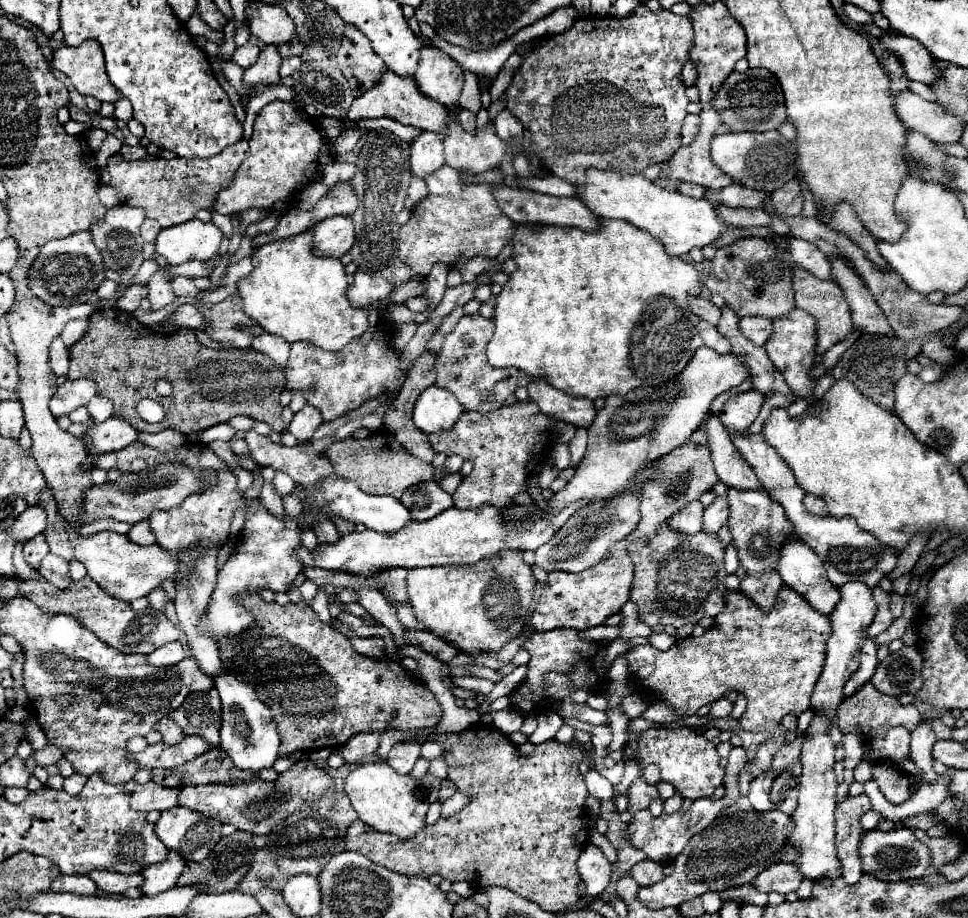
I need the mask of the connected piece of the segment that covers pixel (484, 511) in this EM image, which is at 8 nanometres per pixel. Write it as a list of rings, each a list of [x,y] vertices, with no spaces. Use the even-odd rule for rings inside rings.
[[[709,347],[697,349],[693,355],[693,361],[685,367],[681,377],[675,377],[669,385],[663,385],[659,389],[655,387],[641,387],[629,391],[629,397],[607,397],[605,407],[597,413],[593,425],[587,429],[589,441],[587,441],[587,451],[575,469],[573,479],[557,493],[553,493],[551,499],[545,501],[545,507],[539,507],[533,503],[533,509],[529,505],[511,505],[509,509],[495,509],[493,505],[481,505],[479,509],[457,509],[451,507],[443,513],[439,513],[433,519],[427,521],[411,521],[403,531],[397,533],[379,533],[379,531],[353,531],[349,535],[339,537],[335,543],[319,543],[319,547],[313,551],[313,565],[321,569],[333,569],[333,571],[345,571],[345,573],[359,573],[359,575],[375,575],[385,569],[393,567],[405,567],[405,569],[417,569],[417,567],[445,567],[445,565],[475,565],[481,559],[493,557],[497,551],[503,549],[531,549],[535,551],[543,543],[547,543],[561,527],[563,523],[577,513],[581,507],[589,503],[599,503],[599,501],[609,501],[617,493],[633,491],[635,489],[635,477],[639,469],[649,467],[655,459],[661,455],[667,455],[673,451],[677,445],[683,445],[689,439],[689,433],[697,429],[701,419],[709,413],[711,401],[721,395],[723,391],[729,391],[737,385],[741,385],[749,377],[749,371],[737,357],[721,355]],[[525,521],[533,521],[531,527],[525,527]]]

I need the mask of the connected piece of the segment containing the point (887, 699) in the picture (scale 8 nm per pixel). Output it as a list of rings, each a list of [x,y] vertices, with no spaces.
[[[871,681],[859,687],[851,697],[845,697],[837,715],[837,727],[841,729],[841,733],[855,733],[863,743],[869,743],[875,737],[883,737],[891,727],[907,727],[907,731],[911,733],[923,721],[927,719],[923,719],[915,705],[901,705],[895,697],[879,693]]]

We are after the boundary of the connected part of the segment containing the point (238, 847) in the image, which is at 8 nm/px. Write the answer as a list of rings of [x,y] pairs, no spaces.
[[[235,831],[229,837],[221,837],[219,843],[209,851],[209,855],[201,863],[187,863],[183,873],[181,873],[181,877],[177,879],[177,885],[179,887],[197,885],[203,893],[225,893],[225,891],[231,891],[231,889],[235,889],[239,885],[241,877],[249,871],[249,865],[253,861],[253,853],[255,851],[247,849],[247,841],[239,839],[239,831]]]

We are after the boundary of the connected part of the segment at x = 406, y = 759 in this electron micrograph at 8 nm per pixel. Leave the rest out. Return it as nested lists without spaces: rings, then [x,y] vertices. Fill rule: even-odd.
[[[403,741],[403,743],[395,743],[393,749],[387,755],[387,763],[399,773],[399,775],[407,775],[415,761],[419,759],[419,743],[415,741]]]

